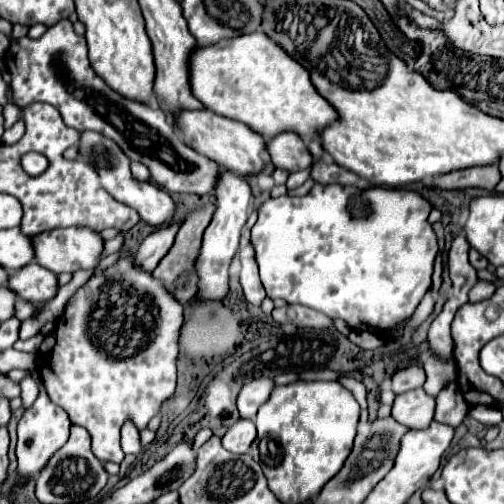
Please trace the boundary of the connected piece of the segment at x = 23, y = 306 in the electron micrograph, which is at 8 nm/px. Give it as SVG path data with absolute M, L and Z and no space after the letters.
M19 299L19 301L17 301L17 313L15 313L15 317L17 317L19 321L23 321L23 319L29 319L29 317L33 317L33 315L35 315L35 305L29 303L29 301Z

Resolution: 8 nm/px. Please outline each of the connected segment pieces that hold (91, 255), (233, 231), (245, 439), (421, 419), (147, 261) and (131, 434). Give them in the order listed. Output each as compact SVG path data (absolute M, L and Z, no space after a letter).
M69 227L69 229L55 229L45 231L37 237L33 237L35 247L35 261L41 267L49 267L53 273L75 273L79 269L95 269L103 255L103 237L89 229L89 227Z
M221 167L221 207L215 209L213 219L209 223L209 227L205 229L203 235L203 245L201 245L201 253L197 257L197 271L199 271L199 297L201 299L223 299L229 291L227 285L227 273L229 273L229 265L231 259L237 251L239 245L239 237L241 237L241 229L249 217L249 201L251 201L251 189L249 183L227 171L225 167Z
M239 419L227 429L227 433L221 439L221 445L231 453L245 453L253 443L255 435L257 435L255 423L249 419Z
M423 387L395 397L391 415L409 429L429 427L435 417L435 397L427 395Z
M173 223L173 225L169 225L169 227L161 227L161 229L157 229L155 233L151 233L151 235L141 243L141 247L137 249L137 253L135 253L135 257L133 257L133 265L135 265L135 267L141 267L141 269L147 271L147 273L151 273L151 271L159 265L159 261L167 255L167 251L171 249L173 239L175 239L179 227L181 227L181 225L175 225L175 223Z
M125 425L125 427L121 429L121 447L123 447L125 453L139 455L141 445L139 445L139 431L137 431L137 427Z

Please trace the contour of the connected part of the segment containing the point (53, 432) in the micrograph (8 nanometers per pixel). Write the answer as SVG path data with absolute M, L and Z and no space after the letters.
M45 391L39 393L39 397L35 399L35 403L25 409L19 427L17 427L17 447L15 447L15 455L17 455L17 475L19 475L19 483L27 481L29 477L37 477L39 471L45 467L45 463L53 457L53 453L67 441L69 435L69 417L67 413L57 407L49 395Z

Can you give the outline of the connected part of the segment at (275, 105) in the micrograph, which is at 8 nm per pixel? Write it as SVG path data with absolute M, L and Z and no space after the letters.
M263 31L223 39L205 49L197 47L191 55L189 71L193 95L209 111L241 121L265 139L273 139L285 131L317 139L331 121L339 119L333 105L313 87L309 71L283 47L277 47L269 35L263 35Z

